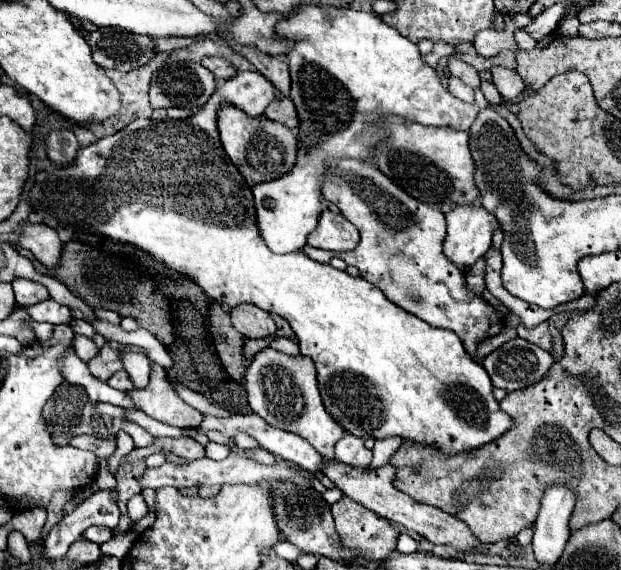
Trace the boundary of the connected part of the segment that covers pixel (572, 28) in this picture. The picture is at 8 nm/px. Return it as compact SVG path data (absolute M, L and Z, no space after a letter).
M568 16L568 18L560 24L560 34L564 34L564 36L576 36L576 34L578 34L578 26L580 26L578 18L576 18L576 16Z

